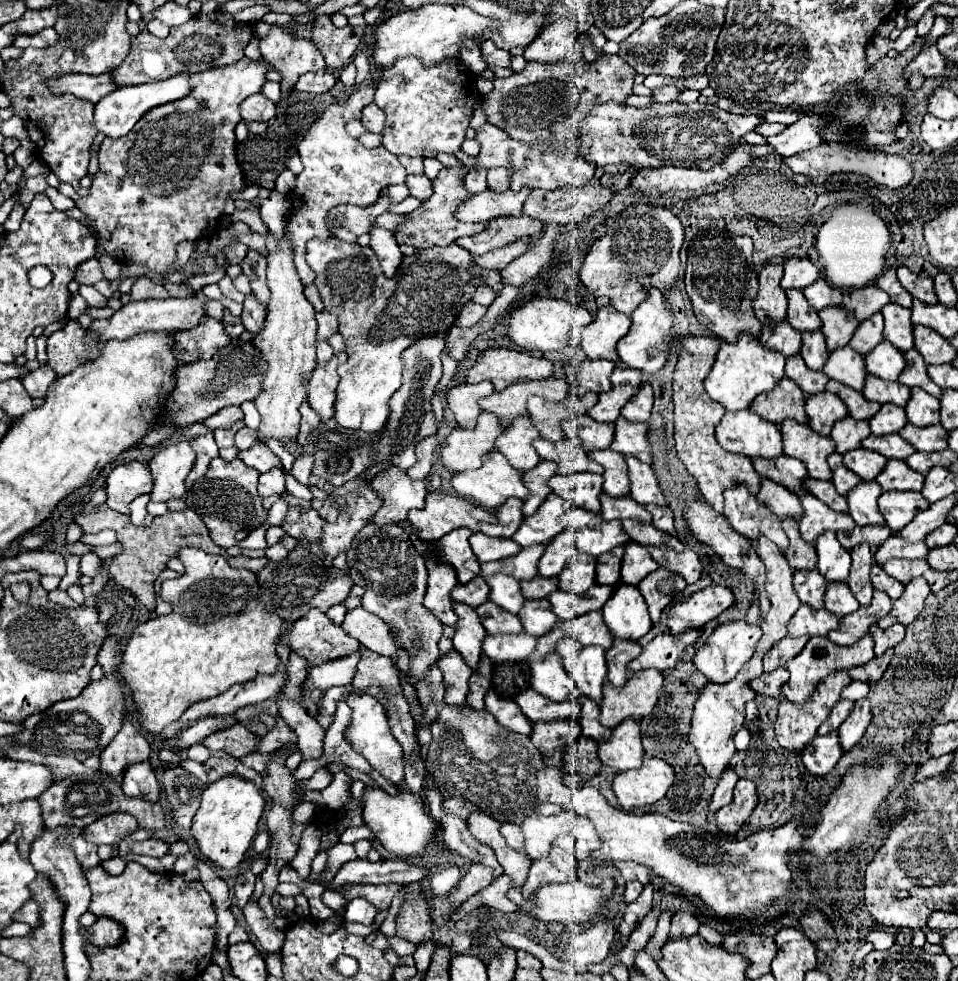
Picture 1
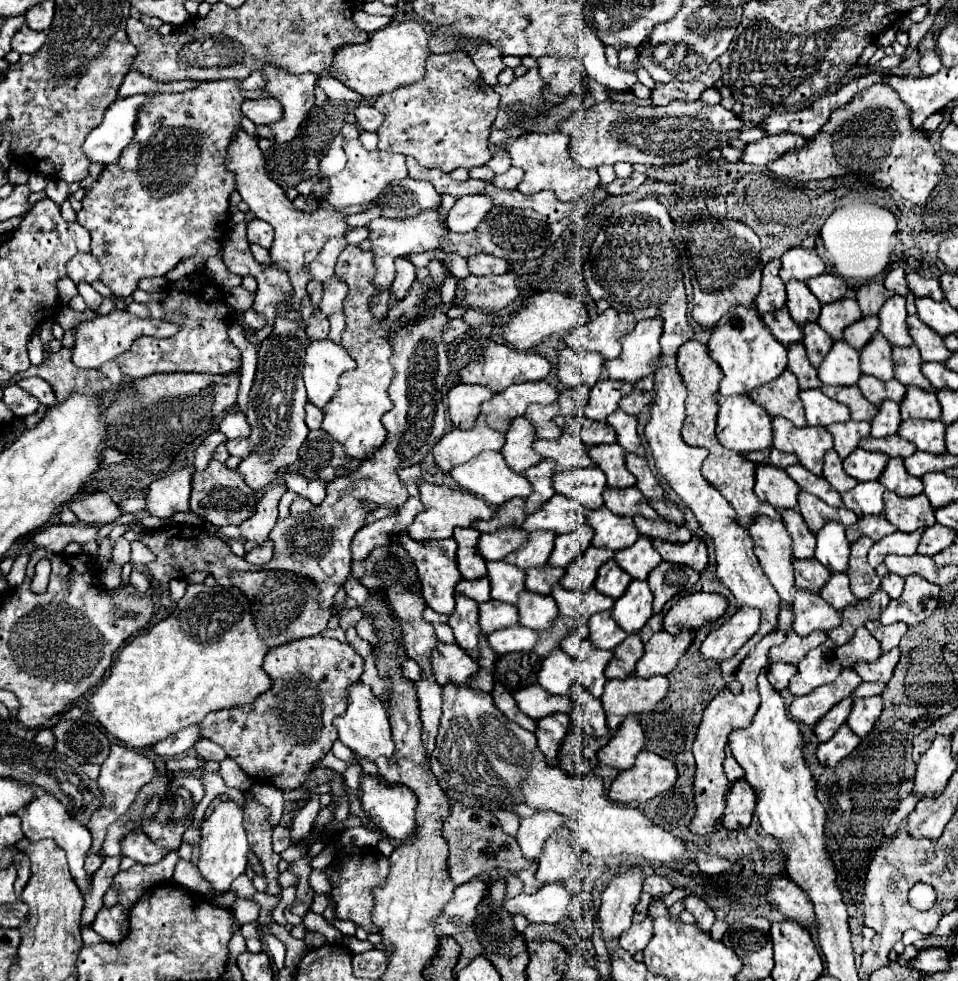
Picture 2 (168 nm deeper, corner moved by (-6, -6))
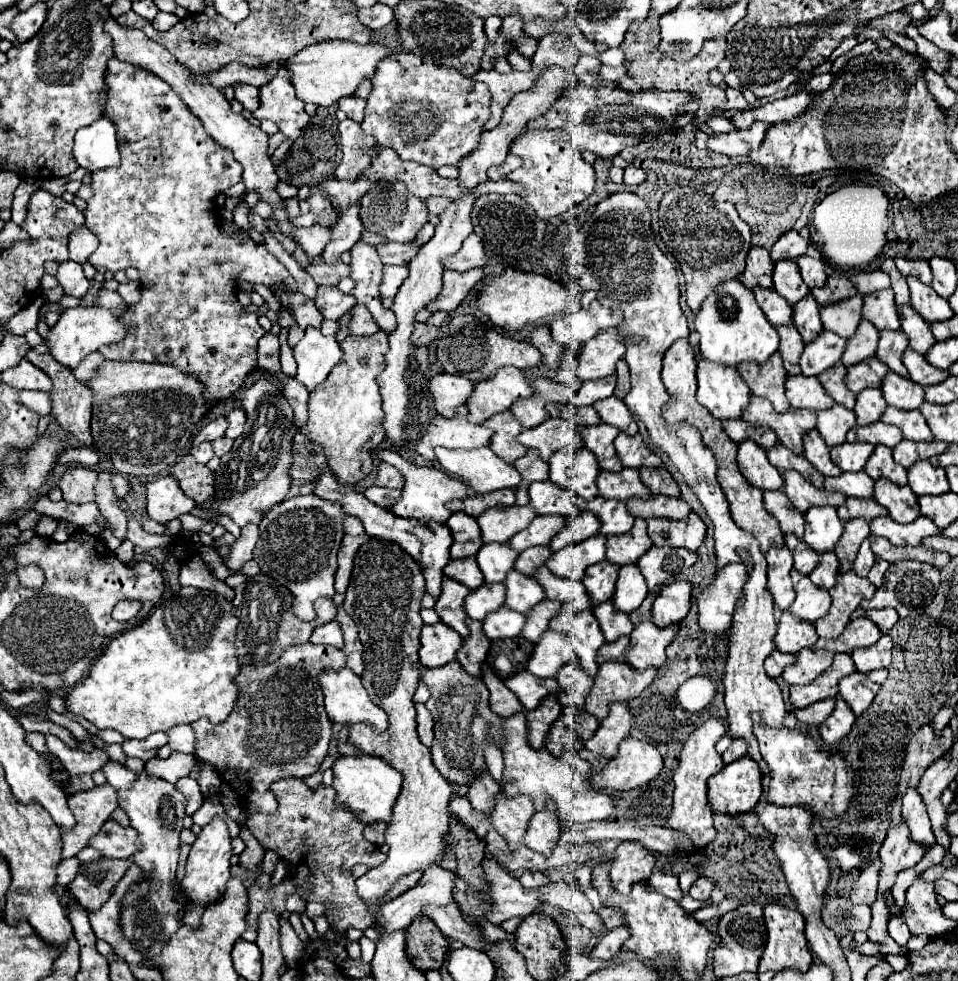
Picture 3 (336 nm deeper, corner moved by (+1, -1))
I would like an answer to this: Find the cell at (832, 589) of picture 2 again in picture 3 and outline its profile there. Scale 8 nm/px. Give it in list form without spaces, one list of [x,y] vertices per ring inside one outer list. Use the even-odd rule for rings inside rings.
[[[825,551],[819,555],[819,565],[809,573],[809,579],[823,589],[831,589],[833,581],[837,579],[837,573],[839,573],[837,555],[833,551]]]

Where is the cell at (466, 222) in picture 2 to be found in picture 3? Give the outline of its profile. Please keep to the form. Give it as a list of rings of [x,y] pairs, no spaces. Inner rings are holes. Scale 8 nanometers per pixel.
[[[427,197],[425,199],[425,205],[427,205],[427,211],[429,211],[429,223],[437,225],[439,223],[439,213],[445,211],[445,207],[449,207],[451,199],[441,199],[441,197]]]

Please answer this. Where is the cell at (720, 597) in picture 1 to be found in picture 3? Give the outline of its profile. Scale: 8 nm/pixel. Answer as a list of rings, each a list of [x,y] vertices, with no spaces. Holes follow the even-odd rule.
[[[675,581],[665,585],[653,601],[653,623],[657,627],[667,627],[671,623],[681,623],[691,609],[691,583]]]

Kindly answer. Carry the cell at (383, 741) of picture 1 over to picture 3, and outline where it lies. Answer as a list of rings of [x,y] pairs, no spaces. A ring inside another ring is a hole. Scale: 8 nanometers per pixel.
[[[347,667],[339,671],[321,671],[319,685],[325,695],[325,711],[333,723],[371,723],[379,731],[387,727],[387,713],[377,707],[363,683]]]

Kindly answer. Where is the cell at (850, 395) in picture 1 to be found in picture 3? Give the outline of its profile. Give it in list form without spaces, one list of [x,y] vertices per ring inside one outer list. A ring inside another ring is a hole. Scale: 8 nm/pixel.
[[[837,363],[833,365],[829,371],[823,371],[819,377],[821,385],[825,387],[825,391],[839,403],[839,405],[845,405],[847,409],[853,409],[855,407],[855,393],[849,391],[845,387],[845,371],[847,367],[843,363]]]

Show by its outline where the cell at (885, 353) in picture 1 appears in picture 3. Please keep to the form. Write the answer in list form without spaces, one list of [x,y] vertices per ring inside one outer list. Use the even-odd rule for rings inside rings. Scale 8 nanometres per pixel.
[[[861,319],[855,335],[847,339],[847,345],[841,357],[843,365],[849,367],[849,365],[855,365],[859,361],[873,357],[877,349],[877,341],[879,341],[879,331],[873,327],[873,323],[869,323],[867,319]]]

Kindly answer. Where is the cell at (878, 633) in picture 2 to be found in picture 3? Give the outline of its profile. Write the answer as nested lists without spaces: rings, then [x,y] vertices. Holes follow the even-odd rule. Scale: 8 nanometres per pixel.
[[[887,607],[887,609],[869,609],[869,611],[865,611],[865,615],[867,615],[869,619],[873,619],[883,633],[887,633],[887,631],[897,623],[897,619],[899,619],[897,611],[889,609],[889,607]]]

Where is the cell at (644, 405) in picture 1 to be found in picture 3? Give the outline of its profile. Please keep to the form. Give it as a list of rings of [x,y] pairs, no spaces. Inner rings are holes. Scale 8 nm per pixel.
[[[619,361],[617,363],[617,391],[615,391],[615,397],[617,399],[623,399],[631,389],[631,383],[629,383],[629,367],[625,361]]]

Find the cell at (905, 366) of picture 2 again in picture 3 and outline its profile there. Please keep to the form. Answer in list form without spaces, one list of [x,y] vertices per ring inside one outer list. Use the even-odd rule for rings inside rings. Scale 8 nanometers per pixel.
[[[881,331],[879,333],[879,347],[877,347],[877,353],[875,357],[881,359],[891,371],[895,371],[897,375],[901,377],[909,377],[903,361],[901,361],[901,355],[903,351],[909,347],[909,341],[905,339],[905,333],[903,331]]]

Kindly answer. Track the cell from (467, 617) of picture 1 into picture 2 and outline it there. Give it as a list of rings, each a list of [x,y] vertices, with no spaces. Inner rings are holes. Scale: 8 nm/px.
[[[454,594],[456,598],[456,610],[450,614],[450,628],[454,630],[456,644],[468,652],[470,658],[478,660],[480,650],[478,650],[478,640],[482,636],[480,624],[478,624],[478,604],[462,594]]]

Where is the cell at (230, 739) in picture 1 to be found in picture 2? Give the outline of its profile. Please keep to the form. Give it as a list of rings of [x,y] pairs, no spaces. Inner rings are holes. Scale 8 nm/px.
[[[200,738],[194,748],[196,748],[198,758],[202,758],[202,760],[216,760],[216,762],[220,762],[220,760],[228,758],[228,754],[224,752],[224,748],[220,748],[218,744],[212,744],[206,738]]]

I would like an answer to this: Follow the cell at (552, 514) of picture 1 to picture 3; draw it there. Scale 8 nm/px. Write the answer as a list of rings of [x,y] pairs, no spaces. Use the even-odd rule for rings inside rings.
[[[535,481],[529,487],[531,505],[539,515],[563,515],[575,517],[579,509],[575,505],[577,495],[571,489],[557,487],[553,481]]]

